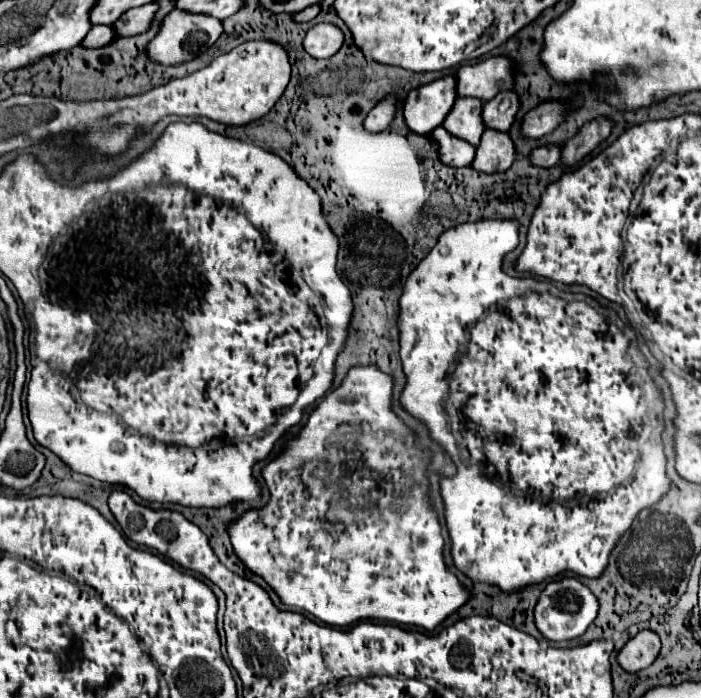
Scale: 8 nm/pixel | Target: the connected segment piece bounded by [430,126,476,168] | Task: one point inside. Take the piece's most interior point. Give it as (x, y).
(455, 152)

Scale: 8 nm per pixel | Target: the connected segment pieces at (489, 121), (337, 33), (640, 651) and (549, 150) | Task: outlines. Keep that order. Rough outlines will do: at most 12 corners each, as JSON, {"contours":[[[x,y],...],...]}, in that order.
{"contours":[[[514,90],[484,104],[486,128],[508,132],[520,110]],[[316,24],[304,38],[314,58],[330,58],[344,44],[334,24]],[[640,630],[618,654],[626,672],[648,668],[660,636]],[[546,144],[532,152],[534,166],[560,162],[562,144]]]}

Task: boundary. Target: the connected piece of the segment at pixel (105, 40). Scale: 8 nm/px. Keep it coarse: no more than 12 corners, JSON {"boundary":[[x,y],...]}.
{"boundary":[[112,24],[92,26],[82,40],[86,48],[102,48],[114,36]]}

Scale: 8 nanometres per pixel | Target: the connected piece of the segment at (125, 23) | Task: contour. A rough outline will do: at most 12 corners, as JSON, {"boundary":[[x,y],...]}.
{"boundary":[[158,4],[124,12],[114,22],[118,36],[136,36],[150,28]]}

